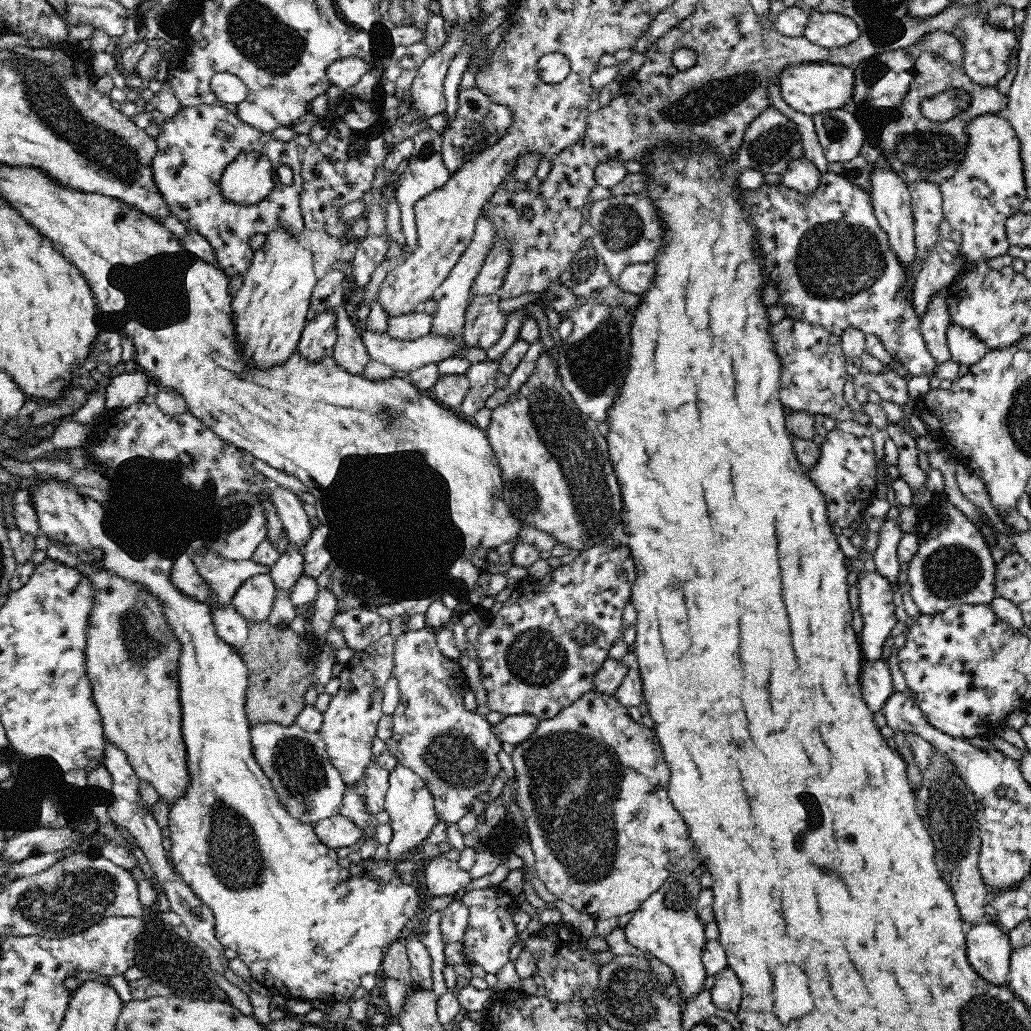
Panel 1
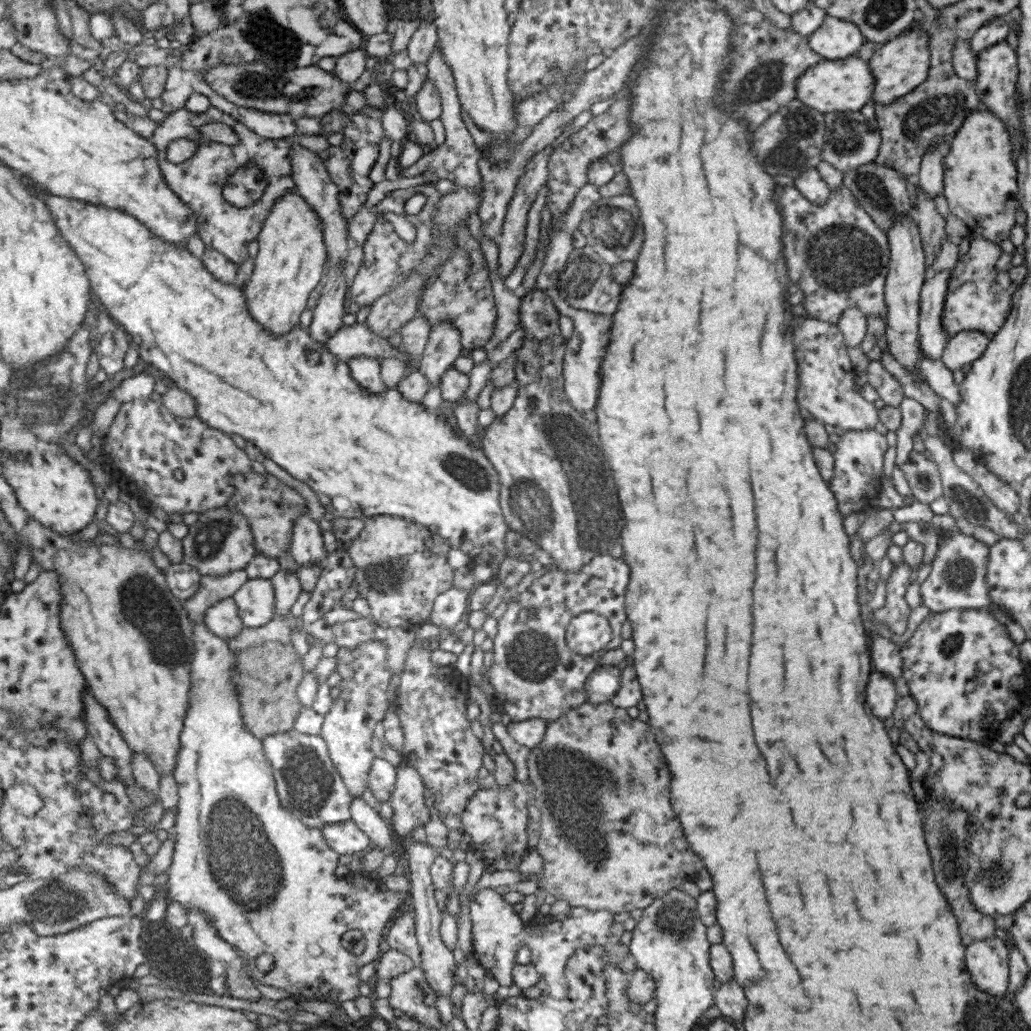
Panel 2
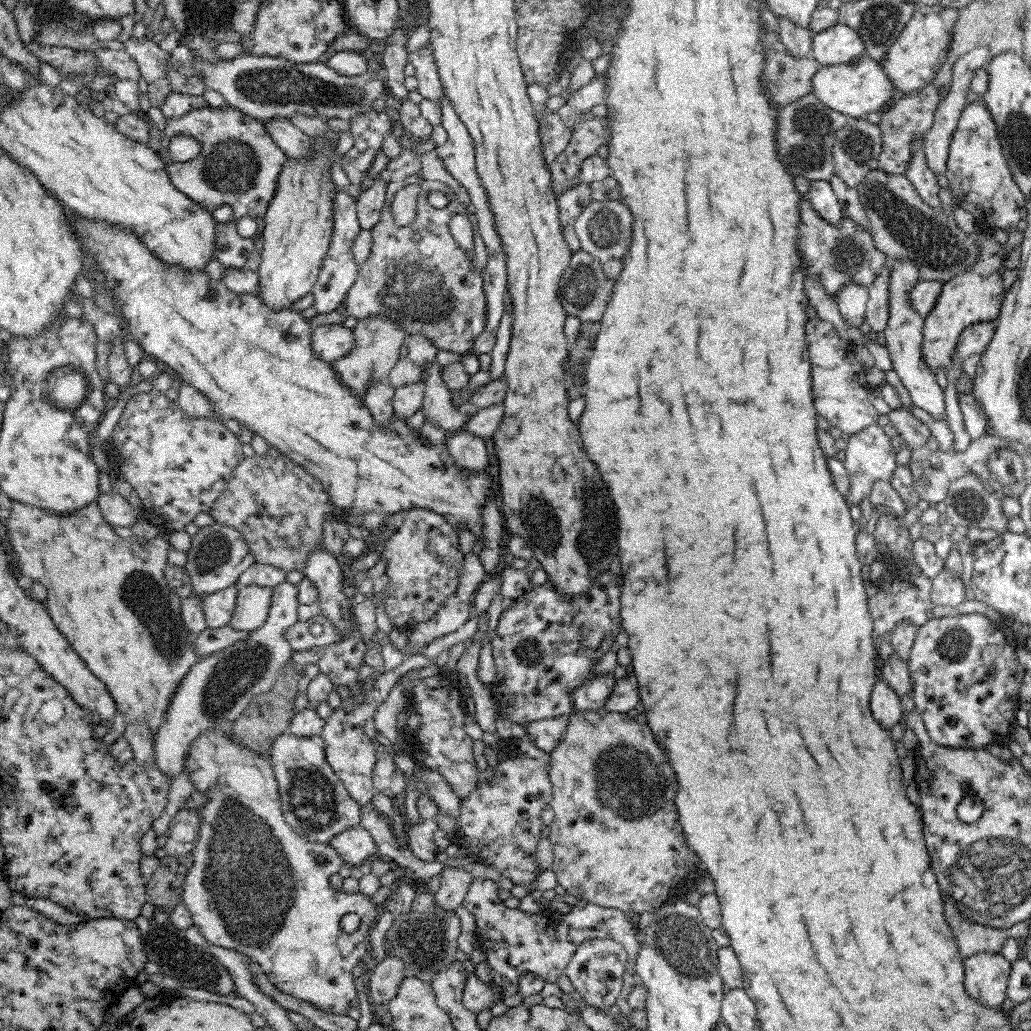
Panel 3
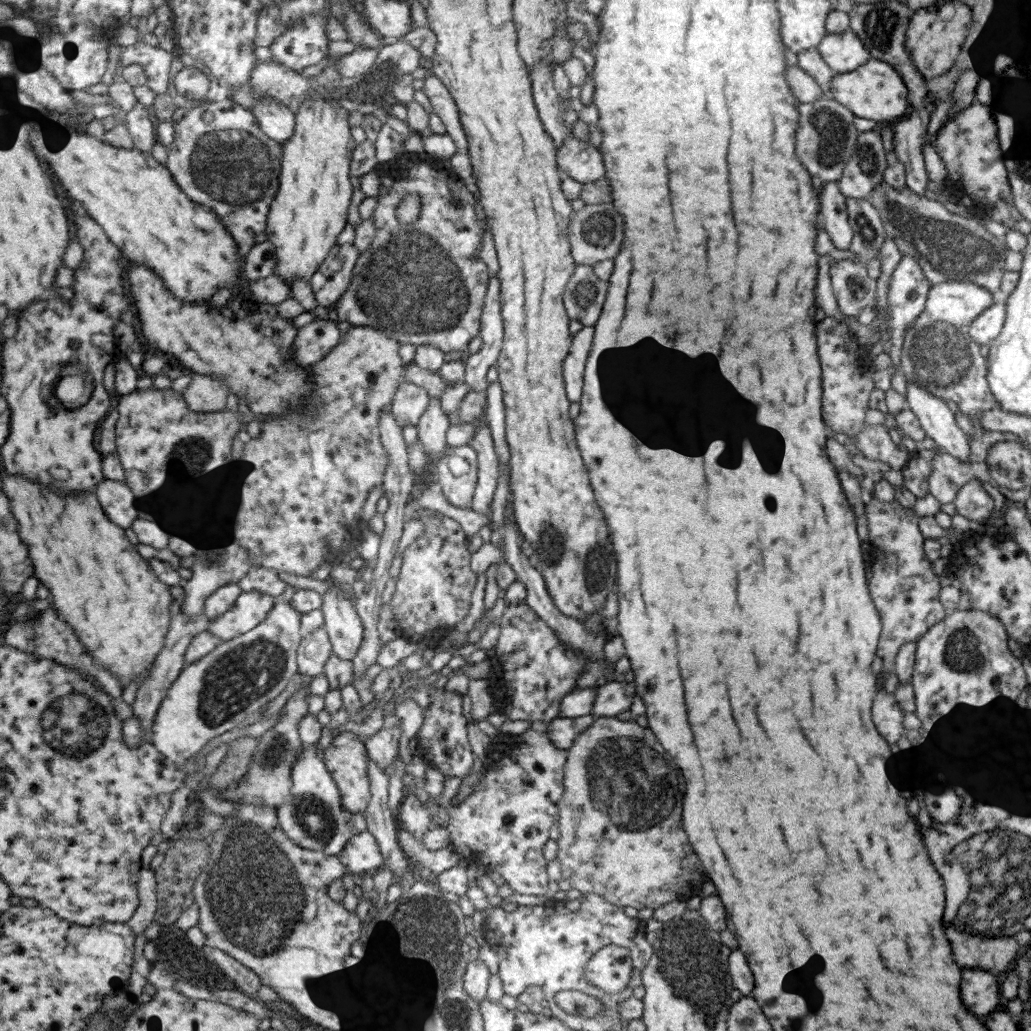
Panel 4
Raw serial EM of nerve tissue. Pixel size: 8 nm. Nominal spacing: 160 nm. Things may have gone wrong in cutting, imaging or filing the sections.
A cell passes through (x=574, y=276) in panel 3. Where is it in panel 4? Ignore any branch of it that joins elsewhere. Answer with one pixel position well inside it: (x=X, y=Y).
(x=584, y=296)

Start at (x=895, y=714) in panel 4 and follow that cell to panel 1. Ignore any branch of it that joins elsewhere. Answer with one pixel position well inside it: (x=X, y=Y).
(x=876, y=685)

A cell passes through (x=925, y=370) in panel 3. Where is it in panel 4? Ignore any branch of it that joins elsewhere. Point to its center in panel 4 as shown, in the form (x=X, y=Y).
(x=936, y=417)

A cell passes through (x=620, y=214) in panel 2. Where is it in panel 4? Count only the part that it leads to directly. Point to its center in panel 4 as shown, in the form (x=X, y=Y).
(x=596, y=231)

